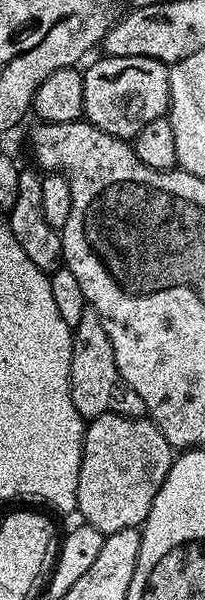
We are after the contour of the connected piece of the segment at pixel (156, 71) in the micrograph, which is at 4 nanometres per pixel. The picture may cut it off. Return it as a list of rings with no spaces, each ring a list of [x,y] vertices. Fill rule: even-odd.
[[[104,55],[103,60],[88,66],[82,73],[84,80],[83,116],[86,123],[105,130],[105,134],[130,141],[149,122],[167,116],[171,107],[169,68],[153,58]]]

